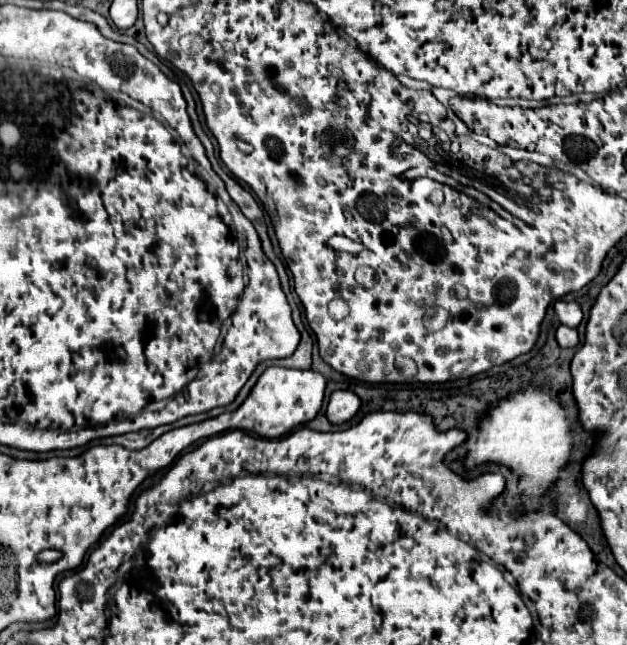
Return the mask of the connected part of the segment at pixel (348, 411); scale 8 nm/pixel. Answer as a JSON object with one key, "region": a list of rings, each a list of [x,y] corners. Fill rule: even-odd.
{"region":[[[333,391],[327,405],[327,419],[333,425],[341,425],[349,421],[361,405],[361,399],[353,391]]]}

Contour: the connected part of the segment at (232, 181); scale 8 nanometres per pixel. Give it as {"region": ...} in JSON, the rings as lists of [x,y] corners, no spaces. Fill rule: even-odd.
{"region":[[[213,147],[207,151],[207,155],[209,155],[209,159],[211,159],[211,165],[213,165],[215,173],[223,179],[223,183],[225,183],[225,187],[227,187],[231,199],[239,205],[239,209],[243,211],[243,215],[255,225],[255,229],[257,229],[257,233],[259,233],[259,237],[261,237],[265,255],[277,265],[277,269],[285,269],[283,263],[281,263],[281,261],[275,257],[275,253],[273,253],[273,247],[271,247],[271,241],[269,241],[269,235],[267,235],[267,227],[265,227],[263,211],[261,211],[261,207],[257,205],[257,201],[253,199],[253,195],[251,195],[249,191],[245,191],[245,189],[237,183],[237,179],[219,163],[219,159],[217,159],[215,153],[213,153]]]}

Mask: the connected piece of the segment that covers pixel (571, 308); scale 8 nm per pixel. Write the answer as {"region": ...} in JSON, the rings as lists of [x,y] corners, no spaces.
{"region":[[[555,301],[555,313],[559,317],[559,323],[561,325],[567,325],[567,327],[577,327],[583,319],[583,313],[579,309],[577,303],[569,303],[569,301]]]}

